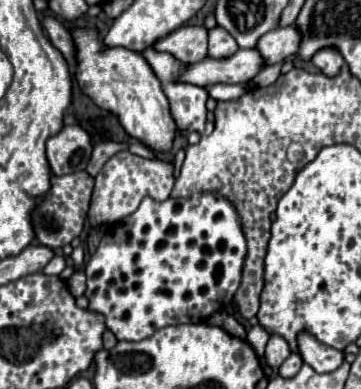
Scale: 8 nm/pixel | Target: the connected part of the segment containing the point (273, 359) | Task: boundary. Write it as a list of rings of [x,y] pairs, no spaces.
[[[271,336],[269,342],[267,342],[267,350],[265,350],[265,358],[267,358],[267,364],[271,368],[277,368],[283,364],[283,360],[291,354],[291,348],[287,344],[287,340],[283,340],[281,336]]]

